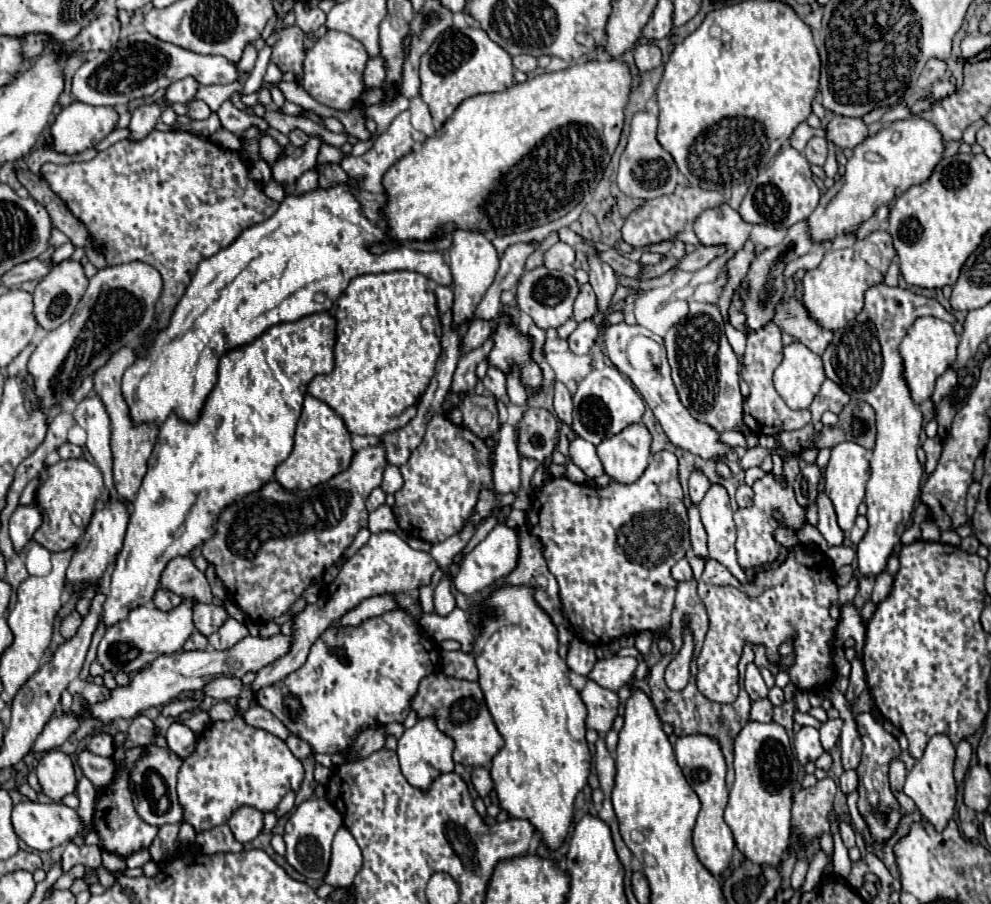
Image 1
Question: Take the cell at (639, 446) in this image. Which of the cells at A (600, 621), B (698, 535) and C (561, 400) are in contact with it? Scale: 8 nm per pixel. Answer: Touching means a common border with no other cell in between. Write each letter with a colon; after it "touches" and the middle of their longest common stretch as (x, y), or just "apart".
A: touches (638, 478)
B: apart
C: apart

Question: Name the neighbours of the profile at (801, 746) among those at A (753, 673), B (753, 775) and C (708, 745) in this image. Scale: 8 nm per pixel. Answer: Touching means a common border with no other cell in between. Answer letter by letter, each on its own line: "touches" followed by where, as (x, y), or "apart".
A: apart
B: touches (793, 753)
C: apart

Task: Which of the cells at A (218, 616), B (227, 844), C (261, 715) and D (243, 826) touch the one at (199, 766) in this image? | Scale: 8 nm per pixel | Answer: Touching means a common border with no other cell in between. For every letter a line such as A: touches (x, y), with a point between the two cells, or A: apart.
A: apart
B: touches (211, 827)
C: touches (259, 727)
D: touches (245, 806)

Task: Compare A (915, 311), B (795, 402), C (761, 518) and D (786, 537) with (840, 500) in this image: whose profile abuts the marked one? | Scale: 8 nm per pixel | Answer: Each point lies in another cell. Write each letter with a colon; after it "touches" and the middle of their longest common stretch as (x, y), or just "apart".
A: touches (869, 476)
B: apart
C: apart
D: apart

